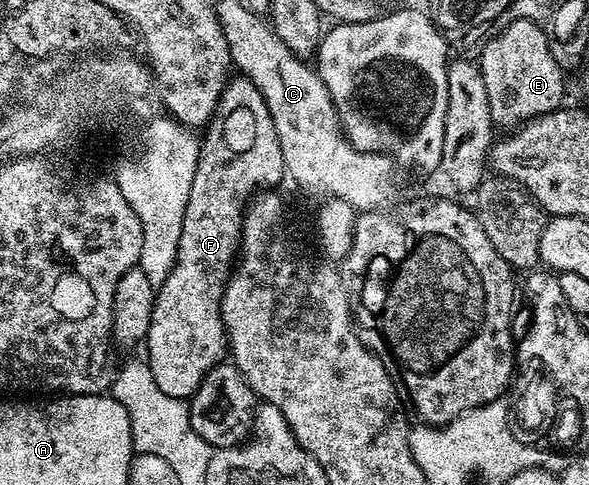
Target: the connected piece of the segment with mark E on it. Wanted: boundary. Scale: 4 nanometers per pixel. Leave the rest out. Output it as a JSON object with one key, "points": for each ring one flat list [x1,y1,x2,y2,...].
{"points":[[538,20,514,21,505,26,478,54,477,64,481,75,485,79,485,95,489,95,489,111,491,120,503,131,511,131,523,124,532,121,546,113,553,113,564,104,563,77,565,71,557,63,551,50,552,42,545,32,544,26]]}

